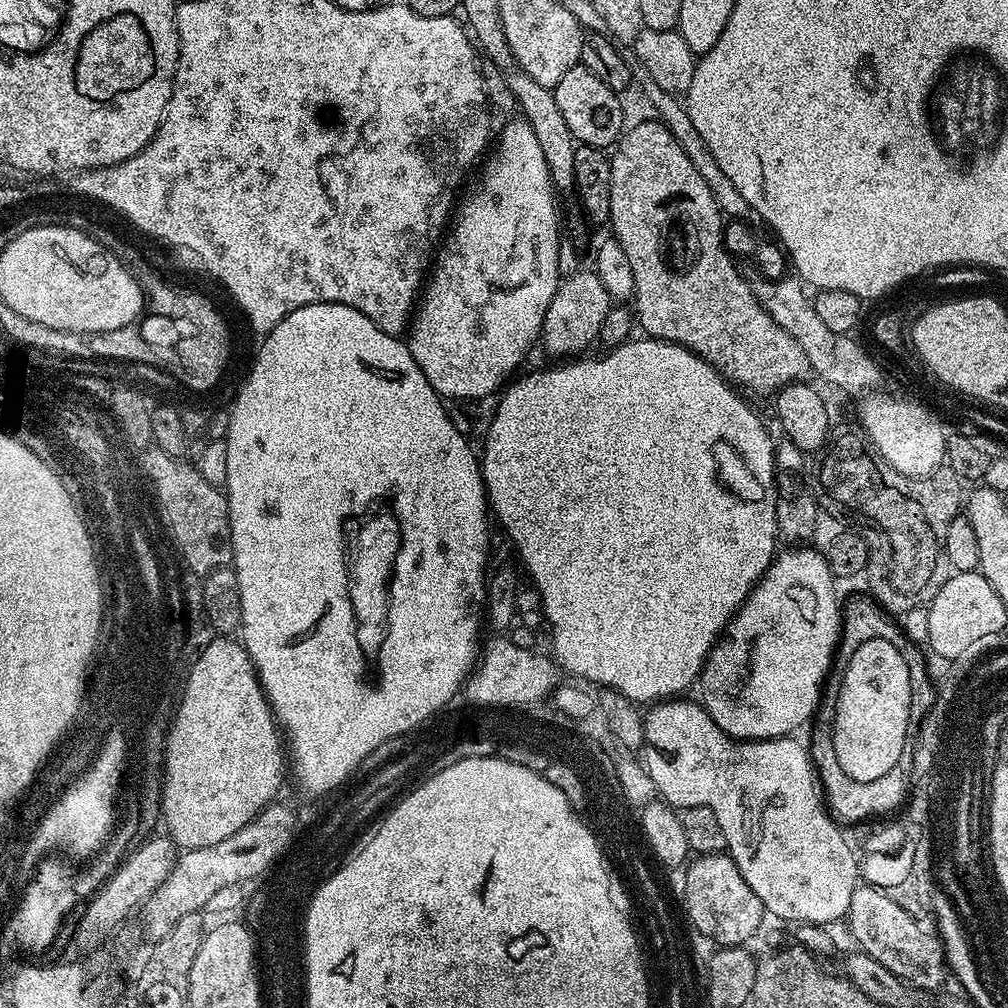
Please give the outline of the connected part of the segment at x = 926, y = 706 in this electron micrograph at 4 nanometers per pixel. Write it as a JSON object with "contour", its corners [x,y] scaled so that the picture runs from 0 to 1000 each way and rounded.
{"contour":[[[860,589],[842,591],[836,598],[835,614],[833,616],[833,638],[829,640],[828,654],[839,657],[863,633],[875,633],[881,631],[878,636],[885,635],[883,641],[891,645],[891,649],[897,647],[896,651],[905,651],[905,659],[902,661],[903,673],[907,676],[907,694],[914,707],[920,707],[928,698],[929,683],[924,675],[924,669],[920,667],[920,658],[917,655],[917,647],[912,638],[905,638],[897,630],[897,624],[881,607],[876,600]]]}

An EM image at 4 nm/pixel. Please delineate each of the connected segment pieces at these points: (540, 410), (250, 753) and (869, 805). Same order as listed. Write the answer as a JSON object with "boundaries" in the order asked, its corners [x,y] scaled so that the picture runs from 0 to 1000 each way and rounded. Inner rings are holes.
{"boundaries":[[[[624,335],[621,340],[614,341],[612,345],[596,348],[596,353],[579,351],[574,355],[563,355],[559,359],[549,360],[552,361],[549,365],[540,365],[537,369],[524,369],[517,377],[509,376],[494,393],[496,398],[492,401],[492,410],[488,413],[488,422],[484,425],[484,434],[480,437],[478,471],[480,473],[480,484],[484,488],[484,502],[487,511],[490,513],[491,519],[493,516],[500,523],[501,530],[508,535],[508,540],[512,543],[512,548],[516,551],[516,556],[520,559],[525,573],[532,578],[532,583],[536,586],[536,599],[540,602],[540,611],[544,614],[545,625],[548,626],[548,645],[546,644],[546,647],[552,658],[563,670],[564,667],[567,671],[576,671],[577,674],[584,675],[587,679],[596,679],[594,681],[596,684],[616,687],[621,693],[626,694],[632,700],[643,700],[648,696],[674,691],[676,688],[682,688],[679,686],[686,679],[688,682],[693,676],[698,658],[702,656],[702,651],[706,647],[706,642],[710,640],[710,636],[718,630],[723,617],[726,615],[726,610],[738,600],[738,594],[746,588],[746,582],[756,574],[758,567],[772,551],[772,543],[770,544],[770,540],[772,541],[772,529],[770,527],[770,446],[768,436],[766,437],[765,431],[762,430],[761,423],[754,418],[753,411],[737,397],[739,394],[723,378],[719,377],[714,368],[708,363],[704,363],[704,359],[700,359],[685,346],[664,337],[631,336]]],[[[217,633],[199,642],[189,659],[192,670],[187,678],[187,696],[179,705],[177,720],[171,725],[172,743],[165,751],[165,784],[163,794],[163,817],[166,828],[180,842],[212,839],[214,835],[235,826],[266,798],[279,788],[278,777],[284,770],[284,738],[270,701],[262,691],[262,682],[254,671],[254,662],[234,633]]],[[[811,706],[806,720],[807,732],[804,741],[806,761],[812,767],[812,778],[815,783],[819,801],[830,814],[846,819],[864,814],[866,812],[877,812],[888,807],[901,794],[903,784],[898,782],[897,774],[893,774],[893,766],[880,766],[875,768],[875,772],[867,772],[867,776],[858,778],[850,778],[836,764],[825,766],[825,770],[821,770],[821,710],[814,710]]]]}

